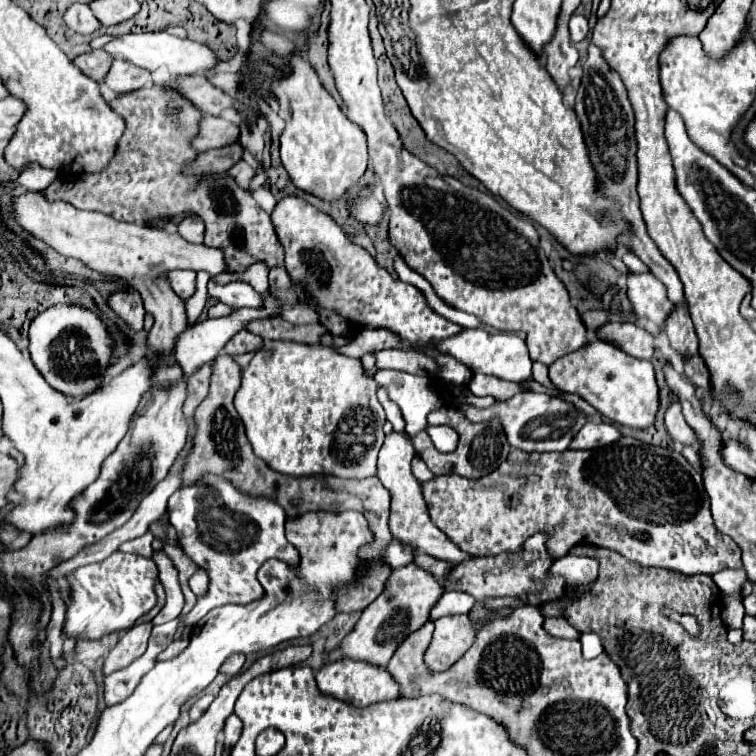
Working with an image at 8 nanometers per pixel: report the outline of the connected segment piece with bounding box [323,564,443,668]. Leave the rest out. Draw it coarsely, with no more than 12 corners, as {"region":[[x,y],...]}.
{"region":[[415,564],[393,570],[381,596],[323,664],[385,668],[429,620],[443,588]]}

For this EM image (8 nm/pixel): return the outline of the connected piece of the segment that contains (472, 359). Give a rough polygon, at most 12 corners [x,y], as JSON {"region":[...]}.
{"region":[[465,328],[437,346],[511,382],[529,380],[531,358],[515,334]]}

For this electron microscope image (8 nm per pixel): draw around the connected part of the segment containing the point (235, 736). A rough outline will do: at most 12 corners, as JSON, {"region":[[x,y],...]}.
{"region":[[231,714],[225,722],[225,748],[233,748],[241,734],[241,720]]}

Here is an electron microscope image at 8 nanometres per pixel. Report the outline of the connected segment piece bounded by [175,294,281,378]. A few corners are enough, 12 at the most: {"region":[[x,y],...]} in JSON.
{"region":[[273,294],[263,310],[209,318],[179,336],[175,358],[185,378],[213,360],[253,318],[281,314]]}

